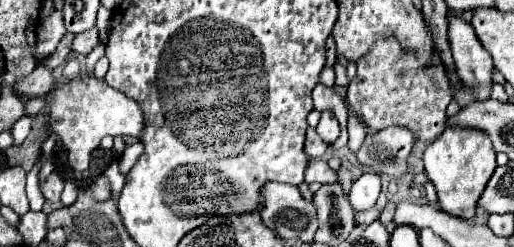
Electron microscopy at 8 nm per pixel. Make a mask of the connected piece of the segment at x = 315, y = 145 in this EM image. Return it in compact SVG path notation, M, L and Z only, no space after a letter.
M308 128L308 134L306 134L306 144L304 144L304 152L308 158L320 158L324 152L326 152L328 144L322 142L322 138L316 134L314 128Z

